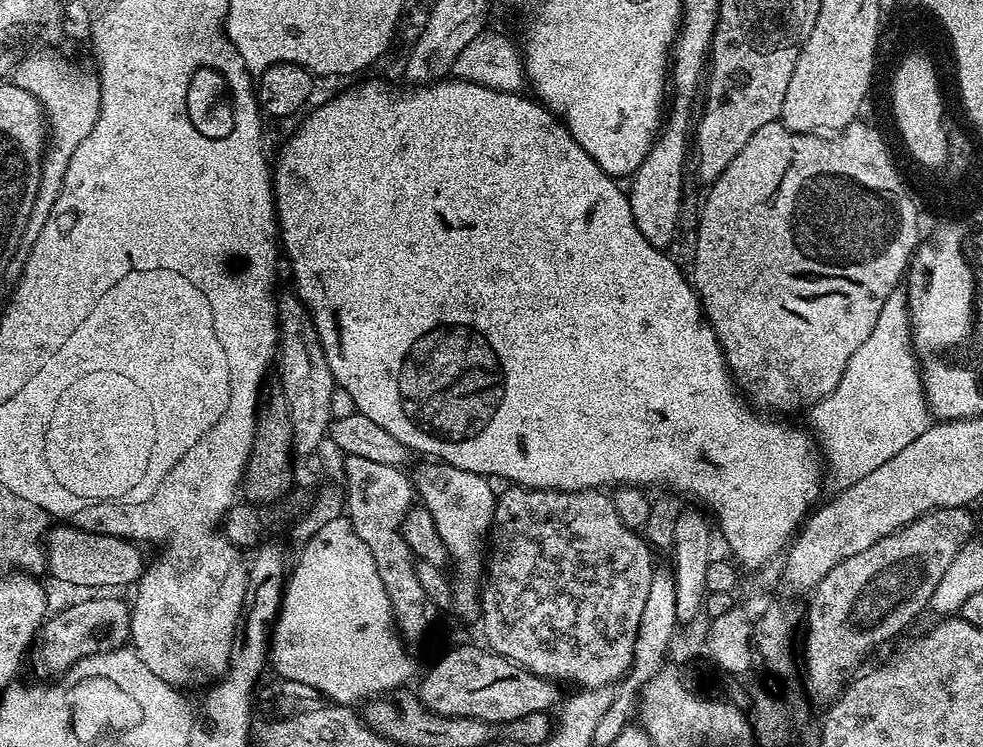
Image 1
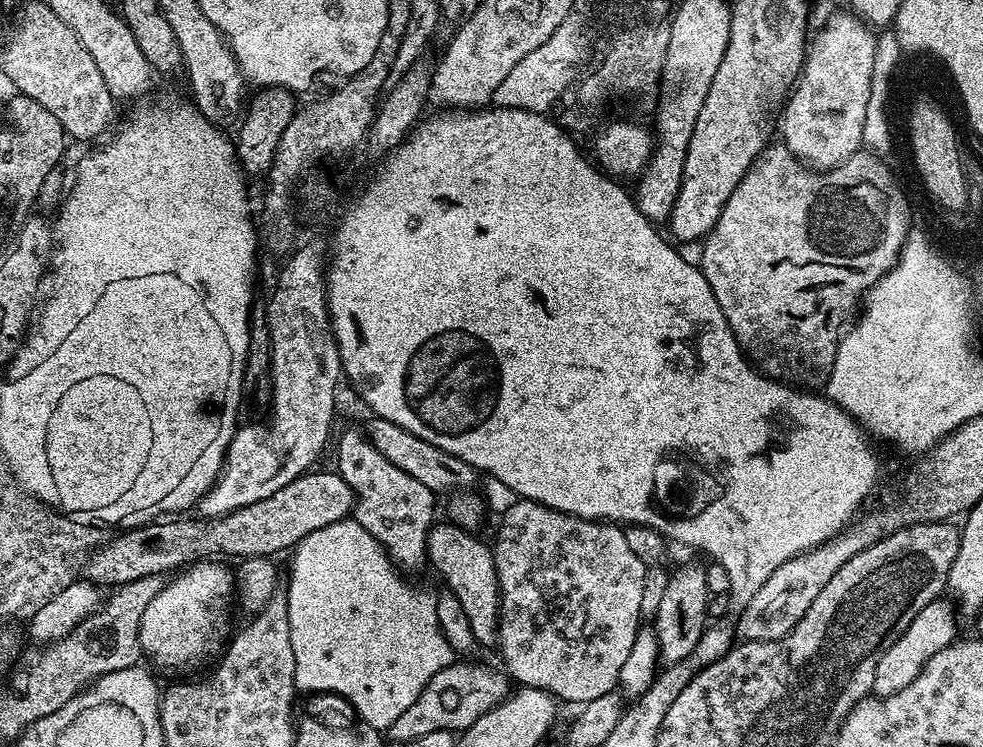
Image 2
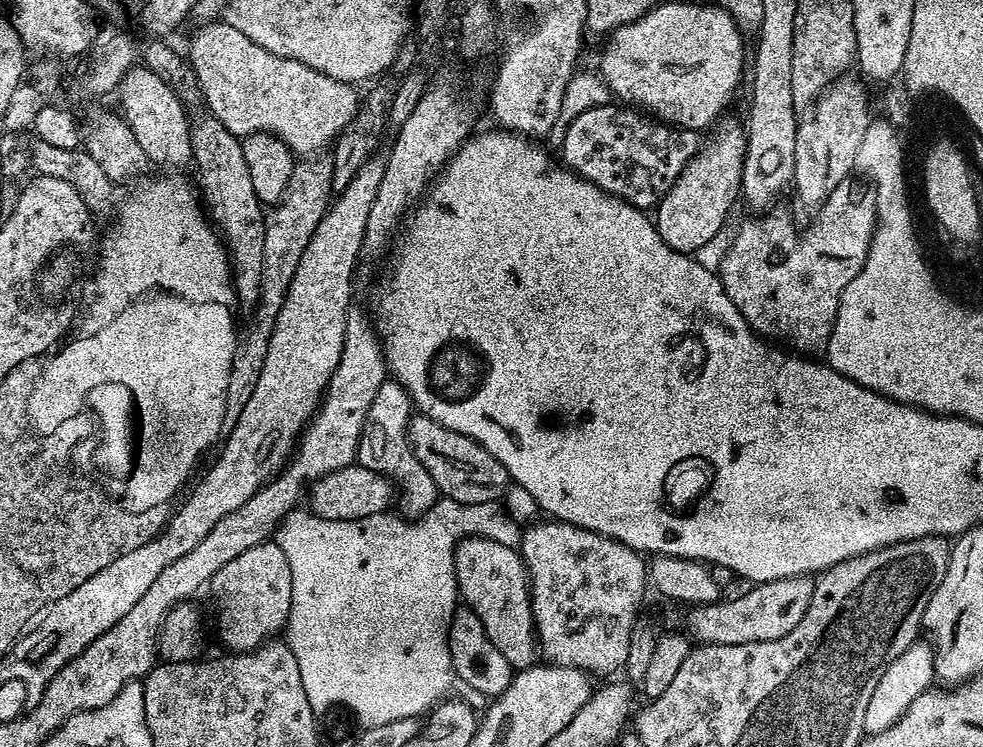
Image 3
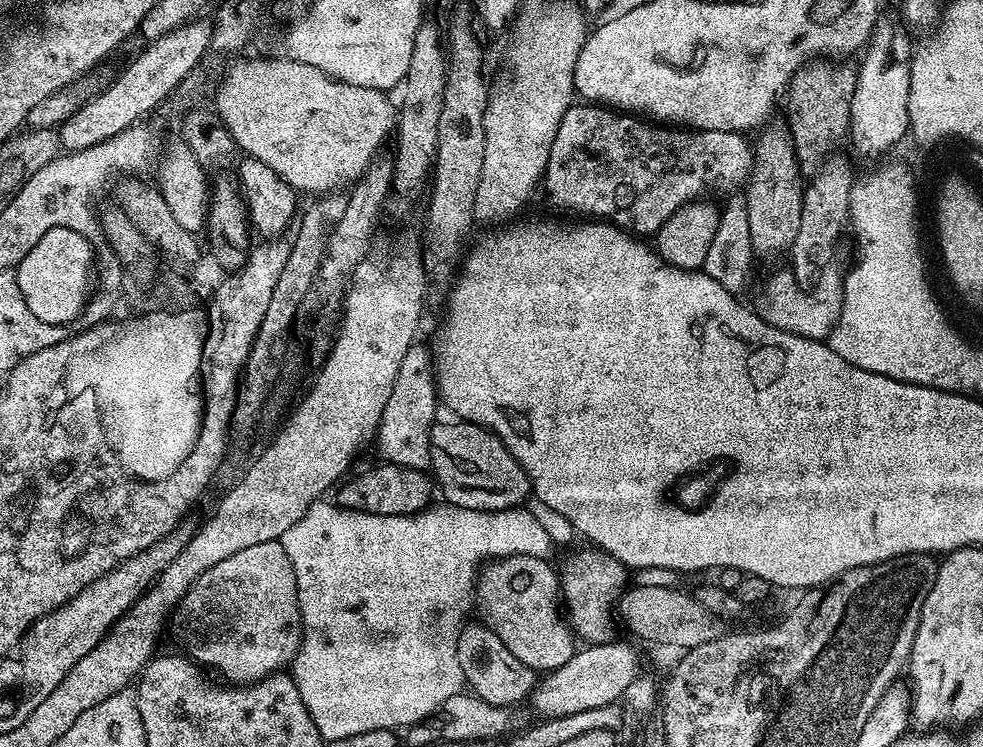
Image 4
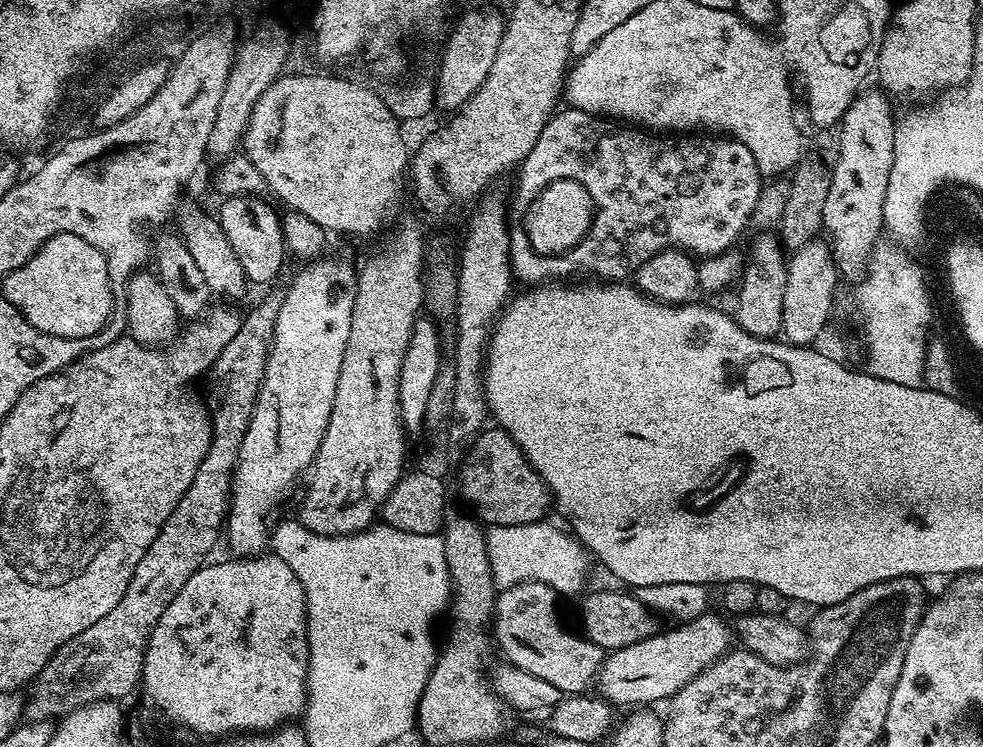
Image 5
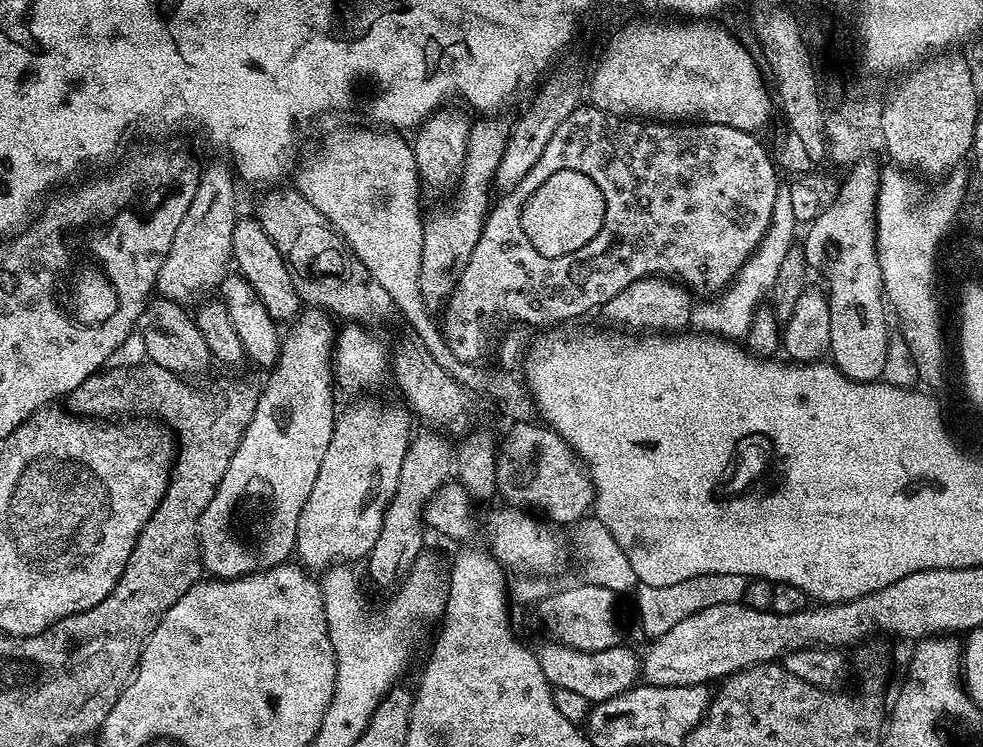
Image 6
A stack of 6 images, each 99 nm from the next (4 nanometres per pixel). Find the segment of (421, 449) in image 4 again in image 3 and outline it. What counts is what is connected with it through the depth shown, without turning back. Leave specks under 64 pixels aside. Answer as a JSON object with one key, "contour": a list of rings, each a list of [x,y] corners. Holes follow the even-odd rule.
{"contour":[[[391,378],[384,381],[368,412],[368,423],[364,425],[363,434],[360,436],[356,459],[363,468],[387,476],[394,476],[394,473],[402,471],[402,482],[398,484],[398,504],[404,507],[403,515],[408,518],[422,517],[442,496],[433,476],[422,466],[415,448],[408,440],[408,425],[413,414],[414,405],[405,388]]]}

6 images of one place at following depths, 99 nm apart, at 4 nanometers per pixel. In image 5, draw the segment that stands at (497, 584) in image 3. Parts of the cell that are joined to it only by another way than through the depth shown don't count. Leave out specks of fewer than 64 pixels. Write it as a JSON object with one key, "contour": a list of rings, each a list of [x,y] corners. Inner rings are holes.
{"contour":[[[540,580],[507,585],[496,598],[494,636],[500,639],[500,648],[508,655],[505,656],[507,663],[554,684],[565,695],[579,695],[595,683],[606,650],[582,634],[575,636],[567,632],[556,617],[556,600],[556,591]]]}

